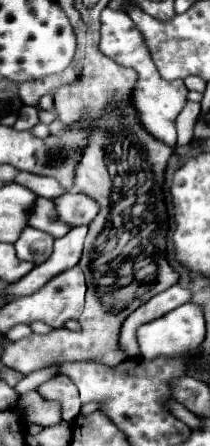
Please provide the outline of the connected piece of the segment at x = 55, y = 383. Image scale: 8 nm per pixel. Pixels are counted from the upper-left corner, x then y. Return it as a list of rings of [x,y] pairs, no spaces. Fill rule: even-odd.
[[[55,376],[47,382],[43,382],[37,388],[39,394],[43,394],[43,398],[47,400],[59,400],[62,407],[62,419],[74,422],[81,410],[81,402],[79,402],[79,392],[75,388],[75,384],[67,378],[67,376]]]

